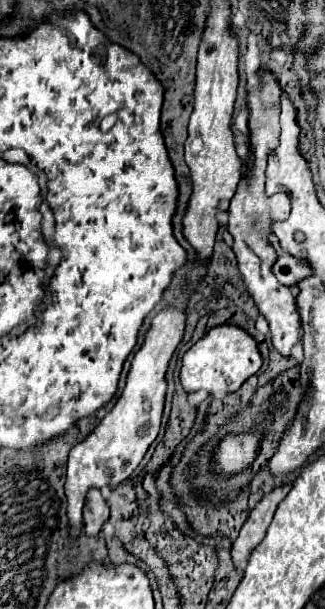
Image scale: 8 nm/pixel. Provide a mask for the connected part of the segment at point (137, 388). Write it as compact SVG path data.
M179 304L169 310L161 310L153 318L151 328L145 336L145 344L133 356L125 390L119 396L115 408L97 424L91 436L79 442L69 454L65 496L67 496L67 516L69 516L71 538L79 538L83 532L83 508L85 508L87 492L91 488L119 486L123 480L127 480L143 460L147 448L157 438L163 404L165 404L165 390L167 390L167 384L165 384L167 364L183 338L183 326L185 326L183 308L185 304Z

